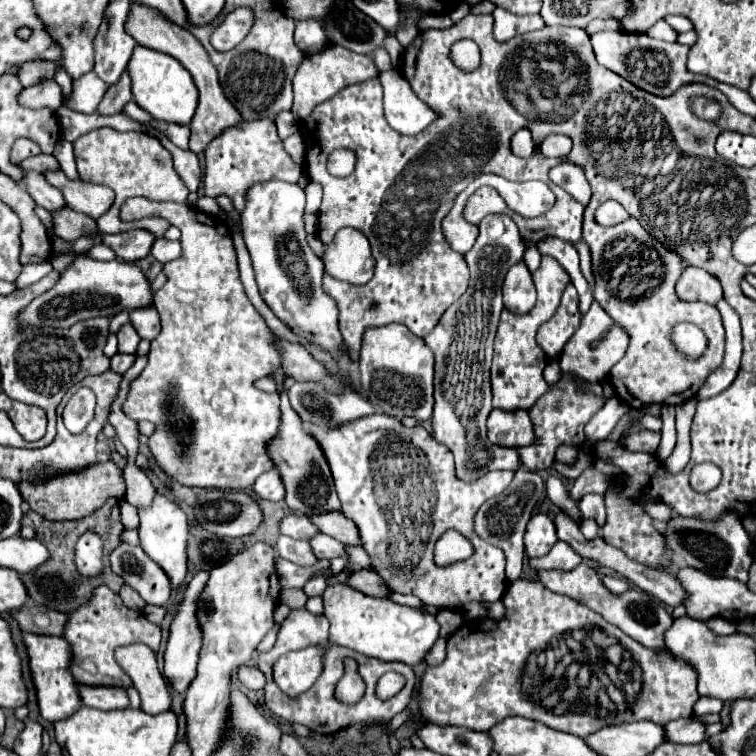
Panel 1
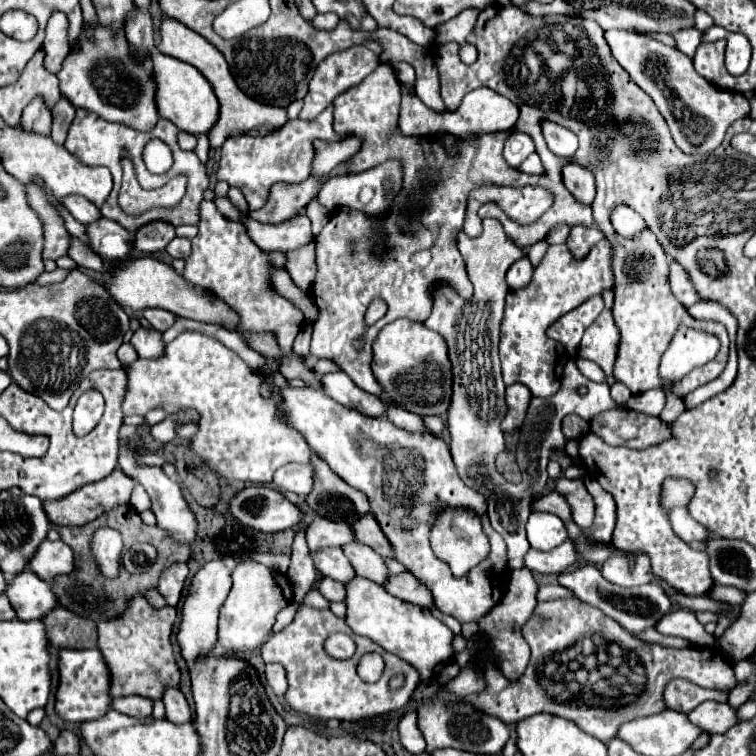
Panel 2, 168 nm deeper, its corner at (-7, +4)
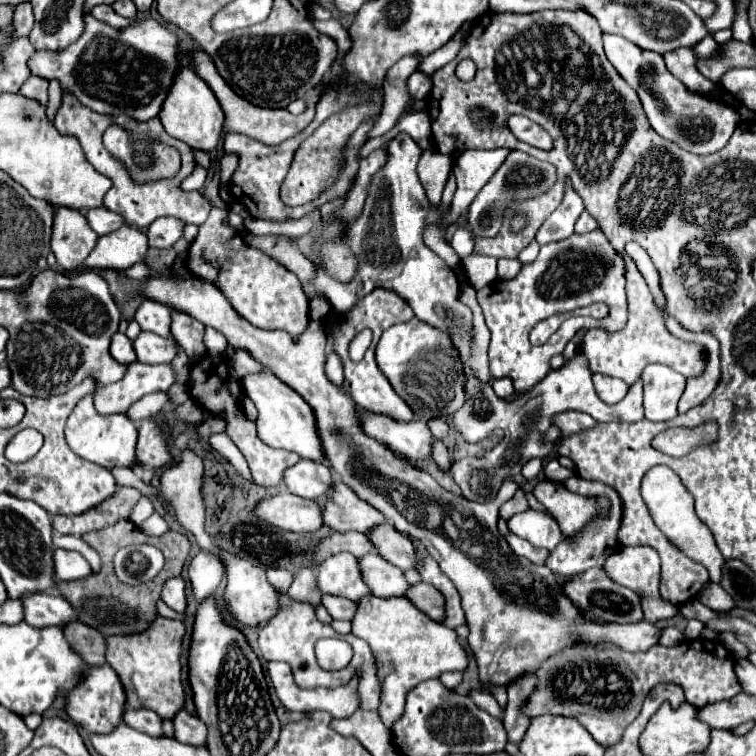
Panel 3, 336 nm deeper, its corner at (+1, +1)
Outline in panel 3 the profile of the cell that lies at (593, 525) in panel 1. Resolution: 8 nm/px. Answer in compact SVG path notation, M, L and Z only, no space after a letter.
M541 479L535 485L533 495L549 509L565 537L575 535L589 519L607 511L607 499L571 493L567 487L563 487L563 483L549 479Z

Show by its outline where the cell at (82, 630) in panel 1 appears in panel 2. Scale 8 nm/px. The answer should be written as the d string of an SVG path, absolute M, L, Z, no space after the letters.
M135 596L129 600L129 612L125 612L125 616L109 622L99 622L99 650L103 652L113 676L111 696L137 694L149 700L161 700L167 688L179 686L181 672L175 662L171 644L175 618L175 608L153 608L145 598Z

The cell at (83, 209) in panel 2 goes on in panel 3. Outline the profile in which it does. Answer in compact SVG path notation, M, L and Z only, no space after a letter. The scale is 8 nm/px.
M95 207L95 209L85 211L85 219L87 219L89 227L93 227L93 231L97 231L97 235L111 233L123 225L123 219L117 213L107 211L105 207Z

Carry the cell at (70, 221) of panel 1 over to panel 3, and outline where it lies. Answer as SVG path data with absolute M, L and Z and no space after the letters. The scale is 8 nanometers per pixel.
M121 227L113 235L103 235L97 239L97 247L85 259L85 267L105 267L105 269L125 269L145 257L147 235L135 227Z

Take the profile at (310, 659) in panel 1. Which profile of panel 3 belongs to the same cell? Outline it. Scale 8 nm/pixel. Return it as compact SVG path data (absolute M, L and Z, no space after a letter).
M365 595L365 599L357 601L357 615L351 619L351 625L351 633L365 639L377 657L377 675L383 687L379 715L387 729L393 729L393 723L401 719L405 695L417 683L435 679L445 671L463 671L467 667L467 657L455 631L429 619L405 597Z

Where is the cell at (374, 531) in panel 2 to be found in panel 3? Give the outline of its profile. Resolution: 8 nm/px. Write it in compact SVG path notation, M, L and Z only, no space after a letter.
M381 523L381 527L373 527L373 531L367 533L369 541L373 543L375 551L389 563L393 563L395 567L407 571L415 567L415 551L409 539L405 539L405 535L401 535L393 523Z

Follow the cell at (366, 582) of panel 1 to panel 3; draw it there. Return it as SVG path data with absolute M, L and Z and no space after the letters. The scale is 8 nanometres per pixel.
M415 583L409 587L405 597L435 621L443 617L443 595L429 583Z

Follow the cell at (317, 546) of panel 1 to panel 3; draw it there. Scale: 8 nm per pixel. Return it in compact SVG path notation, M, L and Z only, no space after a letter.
M377 553L363 555L359 561L361 575L365 579L365 585L369 587L371 595L377 597L393 597L403 595L409 587L409 583L403 577L403 571L397 569L391 563L385 563L385 559Z

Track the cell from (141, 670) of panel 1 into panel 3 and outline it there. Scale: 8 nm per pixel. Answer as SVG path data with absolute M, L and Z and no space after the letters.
M181 709L173 717L173 725L175 725L175 739L177 741L189 743L189 745L205 745L207 727L197 717L189 715L185 709Z

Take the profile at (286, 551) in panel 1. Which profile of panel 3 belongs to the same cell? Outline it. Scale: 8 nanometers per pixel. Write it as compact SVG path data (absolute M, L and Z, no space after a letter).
M337 553L325 559L319 569L317 583L321 593L331 593L357 601L363 595L369 595L367 585L361 579L357 559L349 553Z

